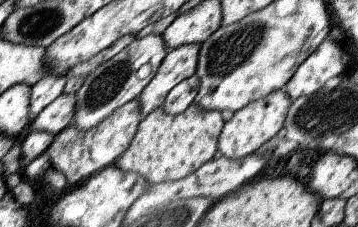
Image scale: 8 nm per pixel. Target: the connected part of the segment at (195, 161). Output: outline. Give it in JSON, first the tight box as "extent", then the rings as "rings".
{"extent":[114,103,224,185],"rings":[[[194,103],[177,115],[164,112],[163,106],[157,107],[138,124],[129,148],[114,165],[141,173],[150,185],[185,178],[214,157],[224,124],[220,110],[203,110]]]}

